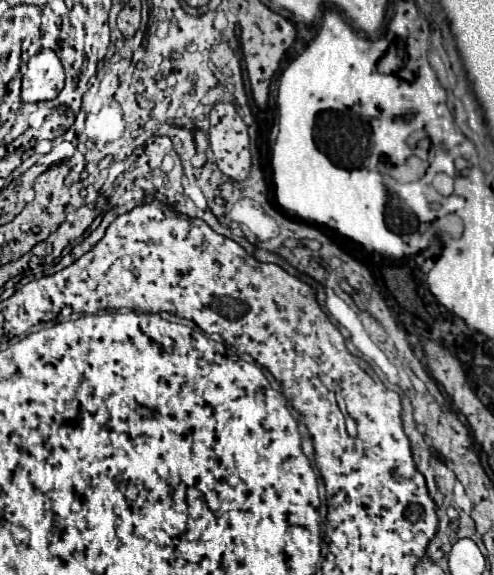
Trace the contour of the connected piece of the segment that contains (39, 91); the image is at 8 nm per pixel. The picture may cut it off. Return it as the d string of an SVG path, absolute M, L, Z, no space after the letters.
M49 48L39 50L29 60L29 70L23 76L23 102L39 102L55 98L63 88L63 66Z

